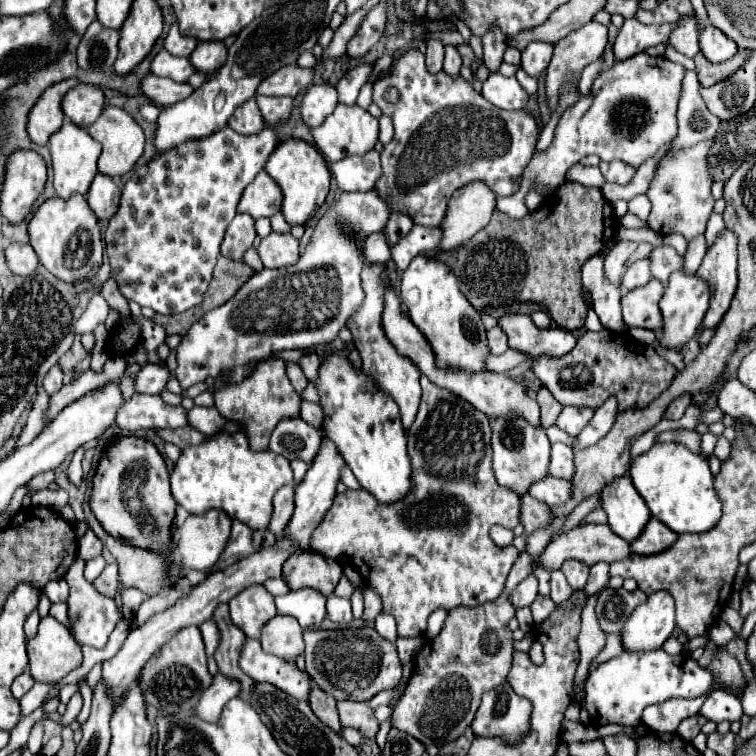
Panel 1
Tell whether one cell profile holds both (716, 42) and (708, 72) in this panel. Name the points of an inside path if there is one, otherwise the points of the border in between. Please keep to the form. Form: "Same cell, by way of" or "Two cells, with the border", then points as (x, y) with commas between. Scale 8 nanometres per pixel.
Two cells, with the border (700, 53), (703, 53), (703, 56), (709, 62), (718, 64), (732, 59), (740, 49)

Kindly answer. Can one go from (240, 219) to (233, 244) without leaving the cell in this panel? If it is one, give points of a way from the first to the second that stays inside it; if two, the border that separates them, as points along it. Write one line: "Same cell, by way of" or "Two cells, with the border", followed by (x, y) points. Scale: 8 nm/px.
Same cell, by way of (237, 232)

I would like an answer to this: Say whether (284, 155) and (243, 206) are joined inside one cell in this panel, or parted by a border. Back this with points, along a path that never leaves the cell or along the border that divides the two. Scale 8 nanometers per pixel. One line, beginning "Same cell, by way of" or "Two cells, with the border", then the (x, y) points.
Two cells, with the border (264, 169), (265, 172), (267, 172), (267, 174), (279, 185), (279, 188), (281, 189), (281, 211)

